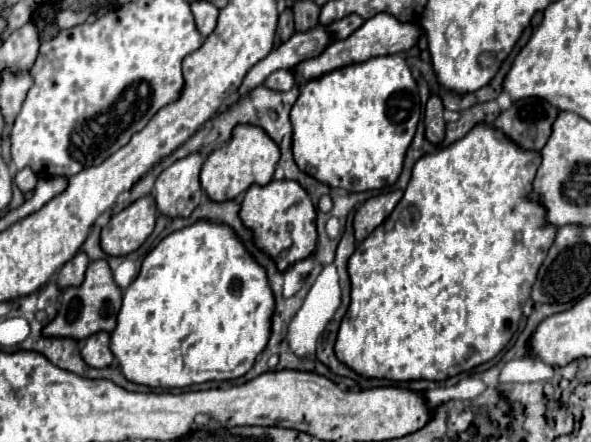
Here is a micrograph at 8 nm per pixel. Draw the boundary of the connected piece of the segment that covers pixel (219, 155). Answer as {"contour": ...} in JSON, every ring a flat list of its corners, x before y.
{"contour":[[250,123,236,125,232,131,232,137,220,149,212,151,204,161,202,173,200,173,202,189,212,201,236,199,254,183,258,185,270,183,278,159,280,159,280,147,262,127,250,125]]}

